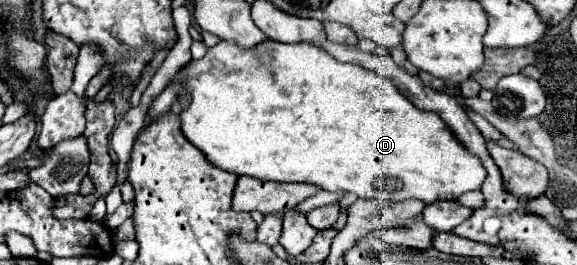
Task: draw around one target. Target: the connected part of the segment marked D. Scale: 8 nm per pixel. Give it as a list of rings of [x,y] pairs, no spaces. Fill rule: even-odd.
[[[220,41],[214,47],[208,49],[208,53],[198,59],[198,61],[190,61],[188,65],[184,65],[174,77],[172,81],[164,87],[164,91],[160,95],[156,95],[148,107],[146,113],[146,123],[152,123],[156,119],[160,119],[162,115],[168,115],[172,111],[172,105],[180,101],[180,91],[186,91],[190,95],[190,103],[186,109],[182,109],[180,117],[180,125],[182,125],[182,133],[184,137],[188,137],[188,141],[198,147],[208,163],[212,163],[214,167],[222,169],[222,171],[230,171],[236,175],[248,175],[254,179],[268,179],[268,181],[288,181],[288,183],[312,183],[318,185],[326,191],[350,191],[356,193],[358,197],[370,197],[370,199],[378,199],[382,203],[386,201],[404,201],[404,199],[422,199],[424,203],[434,203],[440,199],[458,199],[462,193],[466,191],[474,191],[480,189],[486,169],[482,167],[480,159],[476,155],[470,155],[458,141],[456,137],[450,133],[450,129],[444,125],[444,121],[430,111],[422,111],[418,107],[414,107],[394,85],[392,81],[388,81],[386,77],[376,75],[374,71],[362,69],[360,65],[352,65],[352,63],[340,63],[336,59],[332,59],[332,55],[328,55],[326,51],[322,51],[320,47],[312,45],[312,43],[298,43],[298,45],[284,45],[278,41],[264,41],[260,45],[256,45],[254,49],[248,51],[240,51],[234,43],[228,41]]]

